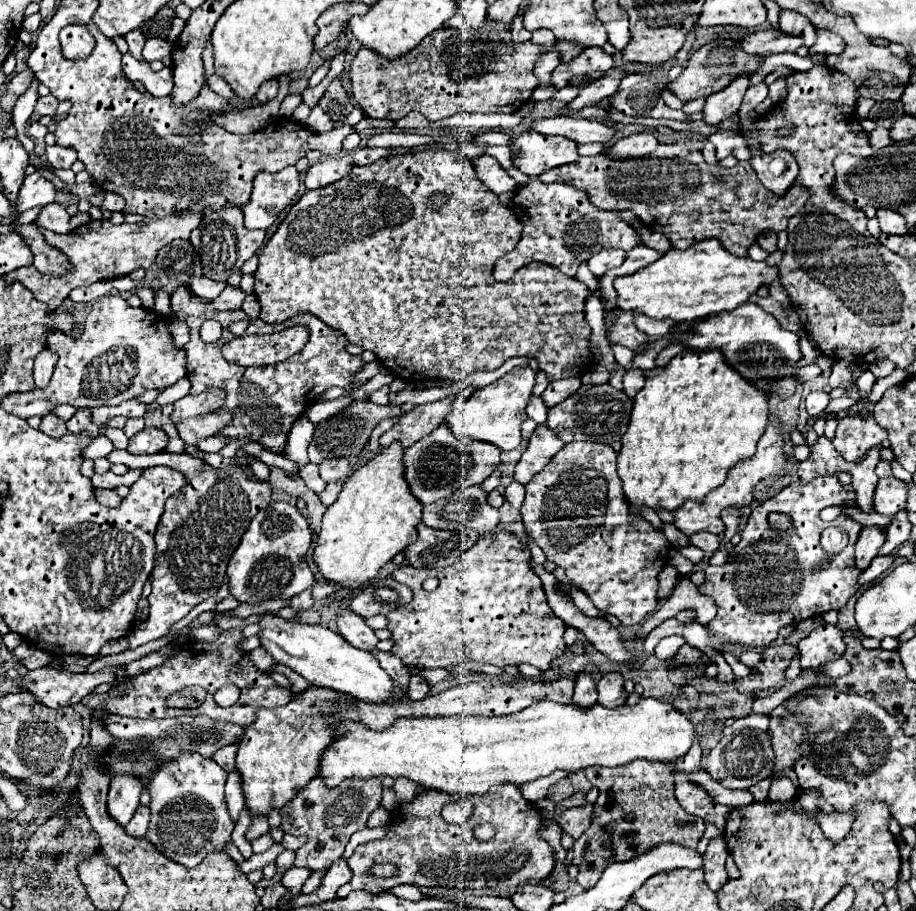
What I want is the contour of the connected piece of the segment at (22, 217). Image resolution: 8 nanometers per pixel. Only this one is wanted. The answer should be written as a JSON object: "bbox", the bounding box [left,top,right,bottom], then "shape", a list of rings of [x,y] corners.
{"bbox":[9,206,41,231],"shape":[[[37,206],[30,209],[29,211],[19,214],[15,219],[15,221],[13,221],[10,224],[9,226],[10,231],[16,231],[16,229],[21,225],[35,222],[35,219],[37,218],[37,215],[39,214],[40,210],[41,207]]]}

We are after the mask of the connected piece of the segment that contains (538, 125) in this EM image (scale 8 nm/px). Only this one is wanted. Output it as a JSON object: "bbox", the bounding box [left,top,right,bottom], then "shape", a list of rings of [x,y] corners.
{"bbox":[531,117,613,143],"shape":[[[549,117],[537,119],[531,127],[541,135],[563,135],[577,143],[607,143],[613,137],[613,129],[597,119],[571,119],[571,117]]]}

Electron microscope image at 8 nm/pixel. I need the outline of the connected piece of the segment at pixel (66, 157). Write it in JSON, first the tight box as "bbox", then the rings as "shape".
{"bbox":[45,145,77,169],"shape":[[[61,145],[47,147],[45,155],[47,155],[47,163],[55,169],[69,169],[77,159],[77,153],[71,147],[61,147]]]}

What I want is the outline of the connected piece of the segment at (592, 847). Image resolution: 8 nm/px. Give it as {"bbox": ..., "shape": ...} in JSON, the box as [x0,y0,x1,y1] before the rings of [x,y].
{"bbox":[573,759,705,889],"shape":[[[637,759],[621,767],[589,767],[585,771],[593,787],[599,789],[591,827],[573,845],[573,865],[579,867],[577,883],[591,889],[609,863],[631,861],[661,843],[677,843],[697,849],[705,831],[705,821],[689,815],[669,791],[669,769],[663,761]]]}

